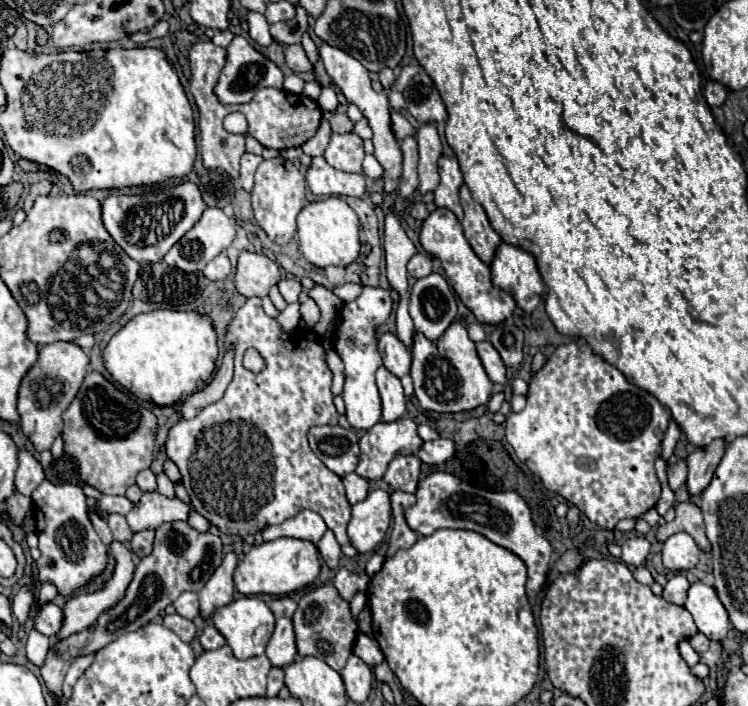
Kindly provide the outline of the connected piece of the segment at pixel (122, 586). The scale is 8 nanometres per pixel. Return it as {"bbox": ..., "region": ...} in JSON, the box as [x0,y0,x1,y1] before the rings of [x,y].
{"bbox":[57,541,135,639],"region":[[[113,541],[109,549],[111,549],[111,553],[113,553],[113,557],[115,557],[115,569],[113,569],[111,579],[109,579],[99,591],[95,591],[95,593],[79,593],[79,595],[71,595],[71,597],[65,599],[65,605],[63,605],[63,627],[61,627],[61,631],[57,633],[57,639],[67,639],[67,637],[73,635],[73,633],[81,633],[81,631],[93,627],[93,623],[97,623],[97,619],[99,619],[105,611],[113,609],[113,607],[125,597],[125,591],[127,591],[127,587],[129,587],[129,583],[131,583],[131,579],[133,579],[133,571],[135,571],[133,555],[131,555],[131,551],[129,551],[123,543],[119,543],[119,541]]]}

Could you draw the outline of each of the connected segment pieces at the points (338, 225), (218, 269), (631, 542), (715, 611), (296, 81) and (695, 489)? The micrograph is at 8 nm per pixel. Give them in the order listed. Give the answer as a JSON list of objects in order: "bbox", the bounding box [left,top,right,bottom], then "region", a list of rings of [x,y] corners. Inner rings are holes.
[{"bbox":[297,197,359,267],"region":[[[329,197],[325,201],[307,203],[297,215],[297,237],[303,257],[315,267],[349,265],[359,255],[359,219],[355,211],[341,199]]]},{"bbox":[203,253,231,281],"region":[[[219,253],[211,263],[207,263],[203,273],[211,281],[223,281],[223,279],[227,279],[229,271],[231,271],[231,263],[229,263],[227,253]]]},{"bbox":[621,537,649,567],"region":[[[633,537],[623,543],[623,555],[621,561],[629,567],[639,567],[645,563],[645,557],[649,555],[649,541],[645,537]]]},{"bbox":[683,581,731,643],"region":[[[701,581],[693,583],[683,607],[691,613],[699,633],[703,633],[705,637],[709,637],[711,641],[717,641],[717,643],[725,639],[727,631],[731,629],[731,623],[729,623],[725,607],[721,605],[713,587],[709,587]]]},{"bbox":[283,75,305,93],"region":[[[299,75],[285,77],[285,83],[283,83],[283,89],[285,91],[289,91],[289,93],[301,93],[303,87],[305,87],[305,81]]]},{"bbox":[687,441,725,495],"region":[[[713,441],[707,449],[695,449],[687,455],[687,491],[689,495],[701,495],[713,479],[713,471],[725,453],[723,441]]]}]

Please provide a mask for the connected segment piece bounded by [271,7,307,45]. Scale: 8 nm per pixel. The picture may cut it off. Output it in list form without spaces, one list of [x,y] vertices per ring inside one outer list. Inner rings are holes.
[[[297,7],[297,15],[295,15],[293,21],[283,21],[283,23],[273,23],[271,25],[271,37],[279,45],[299,43],[305,29],[307,29],[307,15],[301,7]]]

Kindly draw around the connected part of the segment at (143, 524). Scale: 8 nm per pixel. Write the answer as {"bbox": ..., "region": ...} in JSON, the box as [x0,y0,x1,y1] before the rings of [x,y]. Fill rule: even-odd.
{"bbox":[127,491,191,533],"region":[[[159,491],[143,493],[141,501],[127,515],[127,523],[133,533],[143,529],[157,529],[163,523],[187,521],[191,507],[179,497],[165,497]]]}

